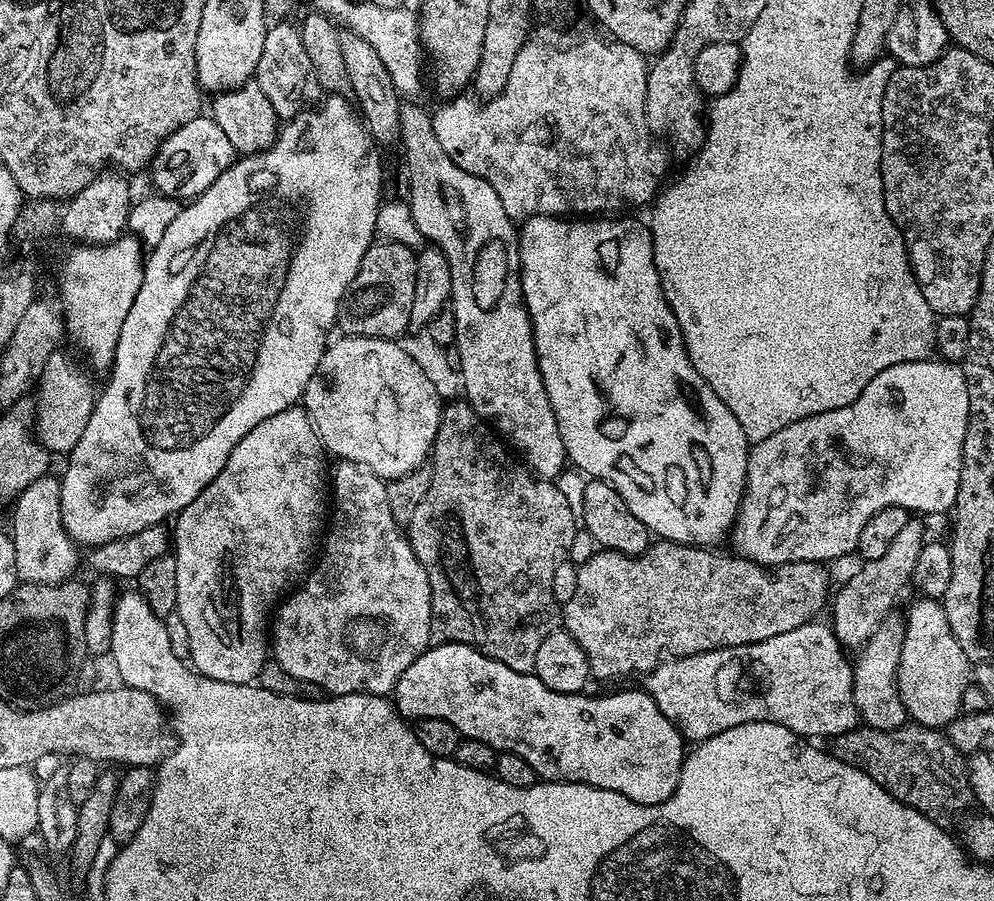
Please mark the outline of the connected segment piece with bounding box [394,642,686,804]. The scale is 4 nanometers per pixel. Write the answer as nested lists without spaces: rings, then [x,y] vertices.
[[[437,643],[421,652],[398,678],[394,703],[401,716],[415,722],[420,718],[442,718],[460,731],[461,737],[486,742],[497,753],[509,752],[526,758],[544,782],[589,784],[614,790],[636,804],[661,804],[674,794],[682,774],[686,741],[674,722],[658,710],[658,702],[647,692],[628,688],[609,696],[588,696],[579,692],[562,694],[550,690],[532,672],[510,670],[502,662],[465,644]]]

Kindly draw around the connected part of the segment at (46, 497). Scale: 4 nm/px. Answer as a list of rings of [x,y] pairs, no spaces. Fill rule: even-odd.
[[[49,474],[30,482],[26,490],[11,505],[12,528],[10,535],[14,542],[14,562],[16,563],[17,577],[26,584],[60,584],[63,580],[73,579],[76,573],[77,545],[72,543],[72,537],[66,534],[62,526],[60,513],[60,481],[55,475]]]

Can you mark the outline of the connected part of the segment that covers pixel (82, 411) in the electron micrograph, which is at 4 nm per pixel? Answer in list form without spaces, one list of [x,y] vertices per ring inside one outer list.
[[[57,350],[50,354],[34,388],[36,439],[46,442],[48,451],[53,454],[72,452],[74,446],[82,442],[82,433],[86,426],[90,426],[90,414],[96,405],[98,388],[97,385],[96,388],[92,385],[93,373],[81,364],[70,353]]]

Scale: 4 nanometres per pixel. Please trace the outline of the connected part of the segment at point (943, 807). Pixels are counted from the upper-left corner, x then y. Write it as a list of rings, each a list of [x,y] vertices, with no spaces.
[[[911,722],[889,732],[867,726],[857,726],[835,737],[831,744],[831,751],[839,760],[862,770],[870,778],[874,778],[878,786],[882,786],[891,796],[898,798],[898,802],[922,814],[941,818],[940,816],[948,816],[951,812],[961,811],[960,813],[963,813],[968,810],[963,810],[963,808],[973,807],[974,797],[972,788],[968,785],[968,765],[965,753],[959,752],[943,731],[935,728],[922,728],[919,724]]]

